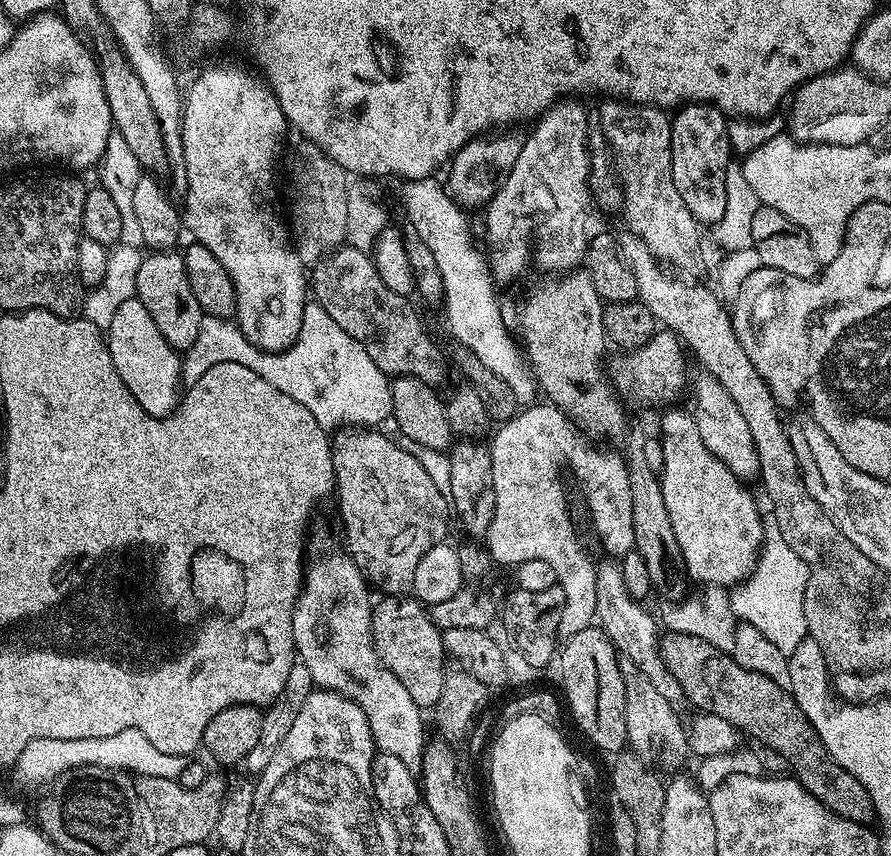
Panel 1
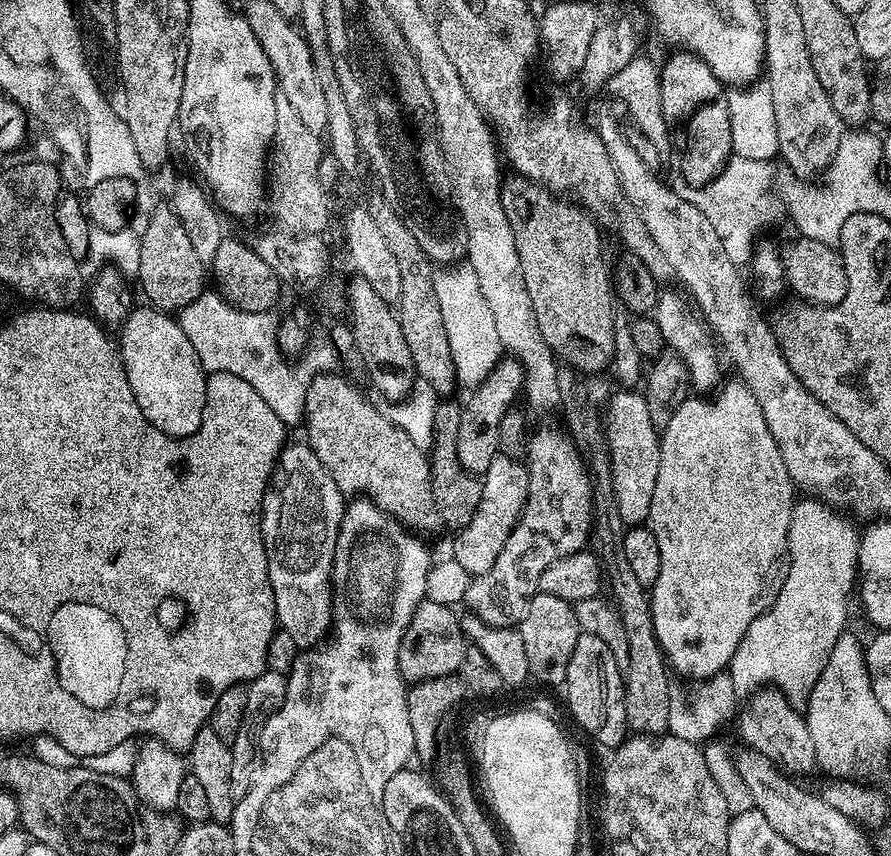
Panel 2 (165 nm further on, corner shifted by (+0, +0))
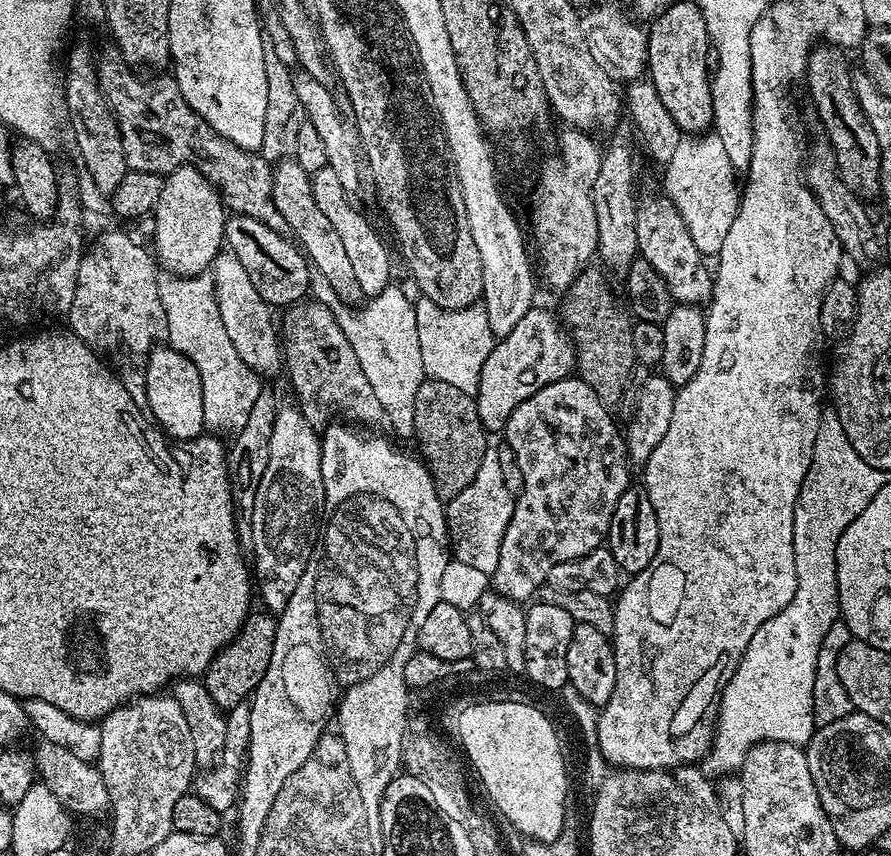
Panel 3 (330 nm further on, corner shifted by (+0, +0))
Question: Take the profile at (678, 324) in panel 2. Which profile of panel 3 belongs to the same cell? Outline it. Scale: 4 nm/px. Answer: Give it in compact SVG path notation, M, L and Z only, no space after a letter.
M664 194L641 199L637 207L637 250L639 259L650 262L666 282L677 304L704 306L712 299L713 273L704 265L706 256L691 238L682 214Z

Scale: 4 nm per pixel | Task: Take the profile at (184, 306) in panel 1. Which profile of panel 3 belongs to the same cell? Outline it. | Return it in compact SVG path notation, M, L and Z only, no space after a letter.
M184 164L175 168L164 176L162 194L151 217L155 259L180 278L207 273L225 243L225 219L224 201L199 167Z

